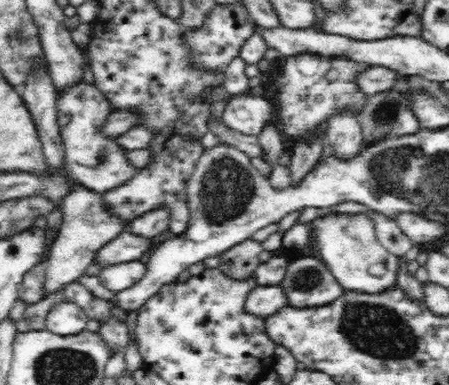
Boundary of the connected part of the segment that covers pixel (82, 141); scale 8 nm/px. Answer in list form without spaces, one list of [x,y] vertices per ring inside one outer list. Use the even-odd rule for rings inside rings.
[[[83,77],[55,91],[56,123],[65,147],[66,171],[70,177],[103,193],[126,185],[142,173],[142,167],[130,160],[132,150],[120,144],[119,135],[106,132],[108,119],[117,108],[96,82],[88,83]]]

